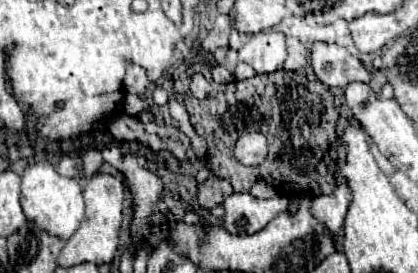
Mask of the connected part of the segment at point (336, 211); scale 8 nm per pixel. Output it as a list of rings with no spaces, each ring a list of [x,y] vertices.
[[[340,184],[336,192],[328,196],[318,196],[312,198],[310,202],[310,212],[312,216],[322,222],[332,234],[338,234],[344,224],[344,216],[350,204],[350,190],[346,184]]]

